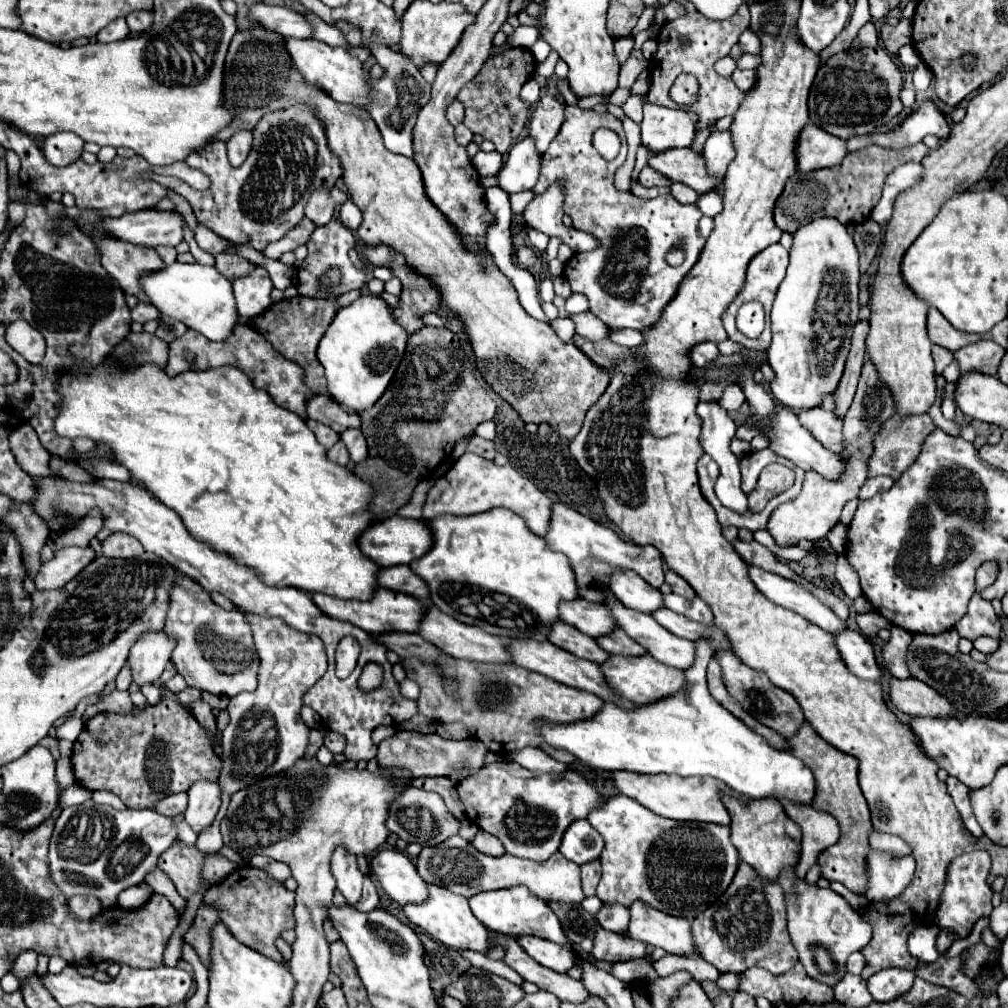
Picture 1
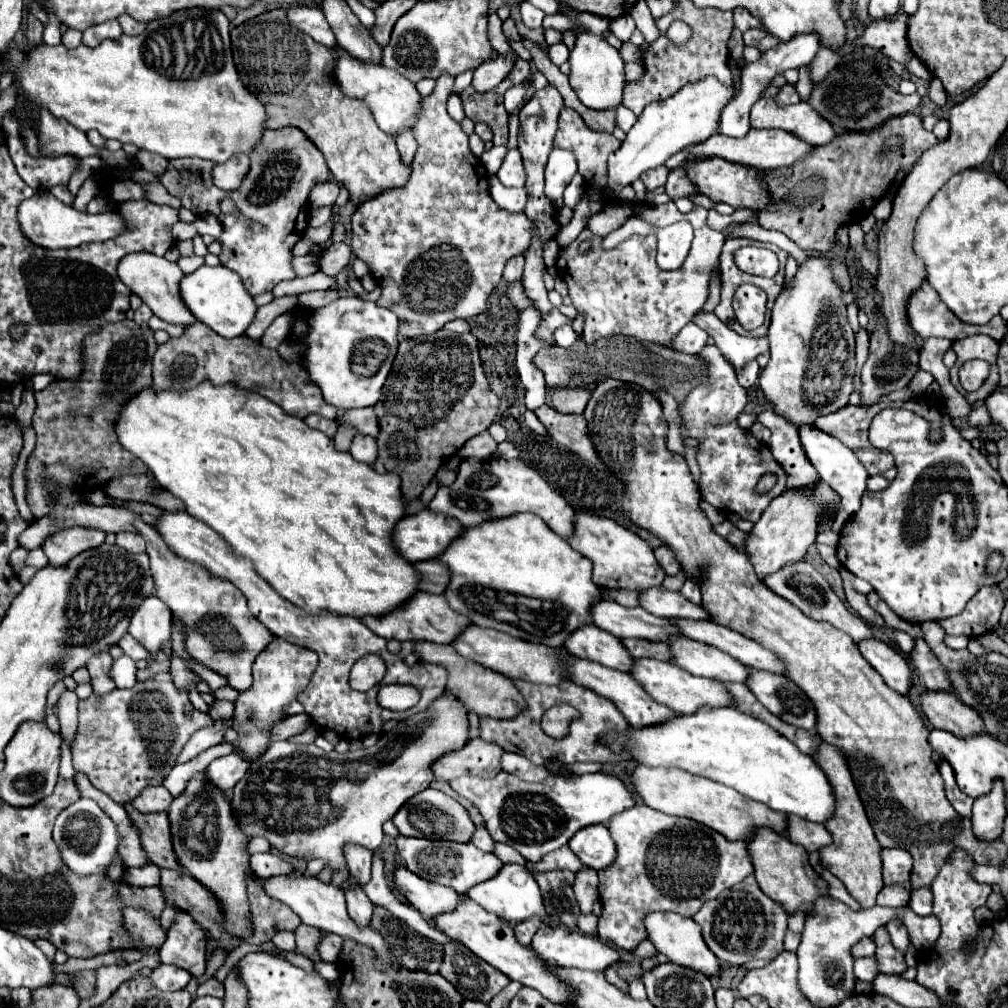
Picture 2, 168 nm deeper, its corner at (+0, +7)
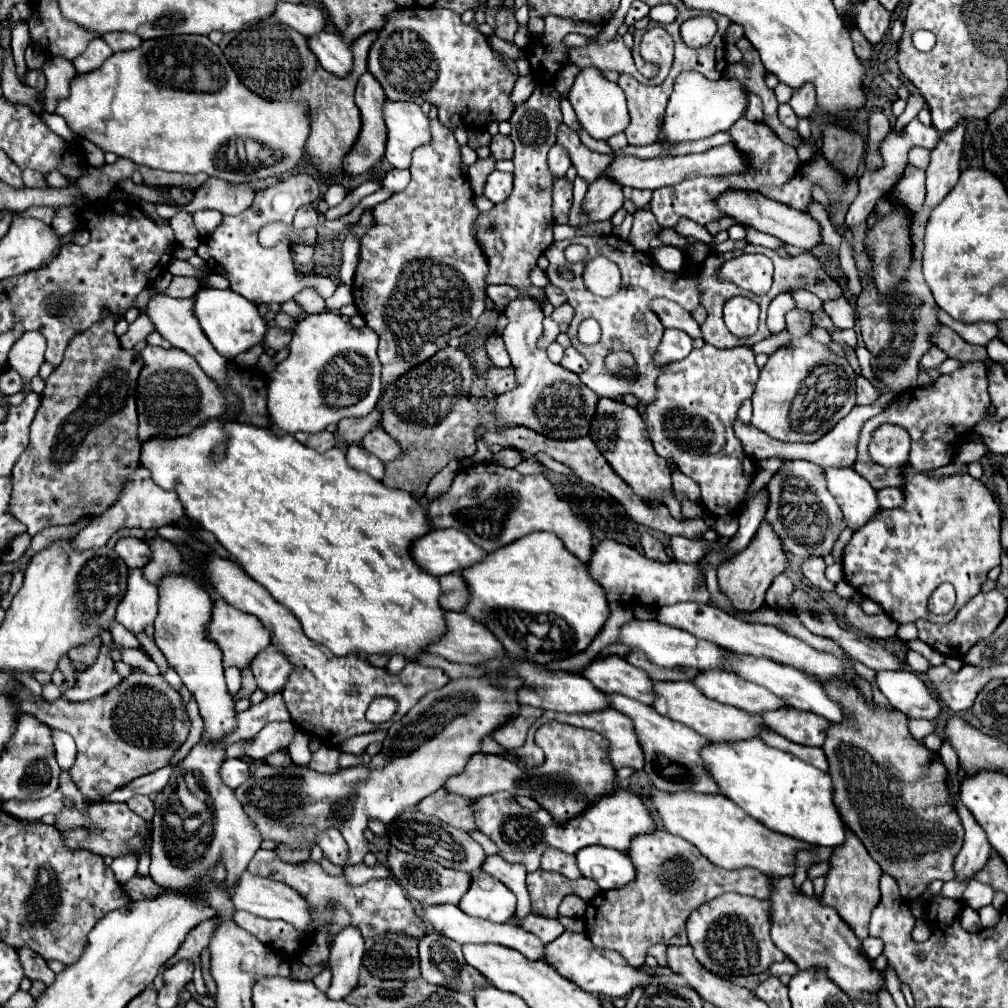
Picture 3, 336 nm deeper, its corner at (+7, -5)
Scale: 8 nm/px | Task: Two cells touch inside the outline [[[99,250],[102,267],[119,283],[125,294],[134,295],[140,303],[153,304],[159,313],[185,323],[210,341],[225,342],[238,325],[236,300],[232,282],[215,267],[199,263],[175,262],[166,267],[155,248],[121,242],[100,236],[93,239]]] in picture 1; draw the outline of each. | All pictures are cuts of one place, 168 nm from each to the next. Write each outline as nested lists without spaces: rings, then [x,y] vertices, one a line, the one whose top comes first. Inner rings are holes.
[[[100,236],[93,239],[99,250],[102,267],[119,283],[125,294],[134,295],[140,303],[152,304],[141,286],[142,275],[162,271],[165,263],[155,248],[121,242]]]
[[[175,262],[169,267],[165,266],[162,271],[142,275],[141,278],[143,290],[160,314],[173,317],[180,323],[185,323],[188,329],[194,329],[216,342],[225,342],[238,325],[239,313],[231,285],[232,282],[215,267],[199,265],[197,262]]]

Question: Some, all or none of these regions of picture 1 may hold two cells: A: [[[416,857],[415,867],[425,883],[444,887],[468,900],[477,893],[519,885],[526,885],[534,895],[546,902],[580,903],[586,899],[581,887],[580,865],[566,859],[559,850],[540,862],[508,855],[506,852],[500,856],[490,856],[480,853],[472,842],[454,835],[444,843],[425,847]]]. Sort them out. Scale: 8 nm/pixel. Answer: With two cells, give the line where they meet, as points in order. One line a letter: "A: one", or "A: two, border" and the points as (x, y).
A: one

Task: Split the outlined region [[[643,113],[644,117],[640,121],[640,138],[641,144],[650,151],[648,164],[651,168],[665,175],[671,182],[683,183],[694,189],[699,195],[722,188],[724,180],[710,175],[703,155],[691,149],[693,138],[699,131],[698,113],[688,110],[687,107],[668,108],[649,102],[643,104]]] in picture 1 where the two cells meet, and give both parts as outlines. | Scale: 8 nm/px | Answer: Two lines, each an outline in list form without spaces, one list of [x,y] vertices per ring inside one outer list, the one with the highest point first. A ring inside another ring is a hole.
[[[649,102],[643,104],[644,117],[640,121],[641,144],[649,149],[650,154],[664,154],[664,151],[676,148],[691,148],[695,134],[698,133],[698,113],[687,107],[668,108]]]
[[[676,148],[664,151],[664,154],[650,154],[648,164],[671,182],[683,183],[699,195],[721,189],[724,183],[724,180],[709,174],[703,155],[691,148]]]

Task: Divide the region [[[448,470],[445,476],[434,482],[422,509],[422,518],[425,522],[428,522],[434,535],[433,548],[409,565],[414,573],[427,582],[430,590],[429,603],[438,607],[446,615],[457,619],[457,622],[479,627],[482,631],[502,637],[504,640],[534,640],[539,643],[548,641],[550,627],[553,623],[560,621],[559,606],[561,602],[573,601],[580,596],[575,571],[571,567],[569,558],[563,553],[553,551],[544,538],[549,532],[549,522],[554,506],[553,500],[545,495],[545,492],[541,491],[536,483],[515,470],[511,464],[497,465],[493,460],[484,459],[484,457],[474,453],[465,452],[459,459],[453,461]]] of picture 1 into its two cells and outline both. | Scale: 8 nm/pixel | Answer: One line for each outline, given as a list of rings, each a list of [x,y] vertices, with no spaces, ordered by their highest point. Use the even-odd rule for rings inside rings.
[[[465,452],[453,461],[445,476],[438,478],[428,492],[422,509],[425,522],[450,515],[464,517],[484,514],[495,508],[504,508],[522,517],[529,529],[539,537],[546,537],[554,502],[532,480],[525,478],[511,464],[497,465],[474,453]]]
[[[495,508],[464,517],[445,515],[428,522],[434,535],[433,548],[409,565],[430,590],[429,603],[438,607],[457,622],[476,626],[504,640],[548,641],[550,627],[560,621],[561,602],[573,601],[580,596],[575,571],[569,558],[555,552],[544,537],[529,529],[525,520],[511,510]]]

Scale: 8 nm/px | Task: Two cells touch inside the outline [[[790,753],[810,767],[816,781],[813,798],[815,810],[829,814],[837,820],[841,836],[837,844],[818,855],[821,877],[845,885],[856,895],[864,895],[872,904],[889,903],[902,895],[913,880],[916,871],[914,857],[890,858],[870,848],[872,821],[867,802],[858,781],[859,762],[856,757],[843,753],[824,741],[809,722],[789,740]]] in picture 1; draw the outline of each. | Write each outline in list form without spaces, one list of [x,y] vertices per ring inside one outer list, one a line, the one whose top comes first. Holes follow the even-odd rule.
[[[809,722],[799,728],[799,732],[789,740],[789,744],[790,753],[801,759],[813,772],[816,795],[812,806],[815,810],[834,817],[840,827],[841,836],[837,844],[818,855],[817,864],[821,877],[842,883],[853,894],[864,895],[868,890],[867,862],[871,850],[872,821],[865,796],[859,786],[859,762],[856,757],[843,753],[824,741]]]
[[[870,850],[868,862],[868,890],[864,893],[872,904],[889,903],[902,895],[916,871],[914,857],[890,858],[880,851]]]

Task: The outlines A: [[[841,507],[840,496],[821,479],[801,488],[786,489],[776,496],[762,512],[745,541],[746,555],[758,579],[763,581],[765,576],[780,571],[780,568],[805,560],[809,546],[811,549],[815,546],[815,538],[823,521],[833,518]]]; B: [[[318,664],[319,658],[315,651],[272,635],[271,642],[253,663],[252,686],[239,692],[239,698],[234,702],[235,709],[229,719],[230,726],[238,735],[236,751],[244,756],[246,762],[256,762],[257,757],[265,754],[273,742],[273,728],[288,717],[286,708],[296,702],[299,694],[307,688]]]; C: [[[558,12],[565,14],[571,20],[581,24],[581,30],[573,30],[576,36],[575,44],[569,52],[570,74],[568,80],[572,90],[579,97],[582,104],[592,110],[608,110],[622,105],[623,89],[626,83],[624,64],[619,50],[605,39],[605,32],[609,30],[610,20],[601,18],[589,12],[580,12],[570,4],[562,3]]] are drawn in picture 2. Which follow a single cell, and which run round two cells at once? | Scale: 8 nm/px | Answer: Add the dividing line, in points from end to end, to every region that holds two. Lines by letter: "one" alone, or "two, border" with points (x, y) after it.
A: one
B: one
C: one

